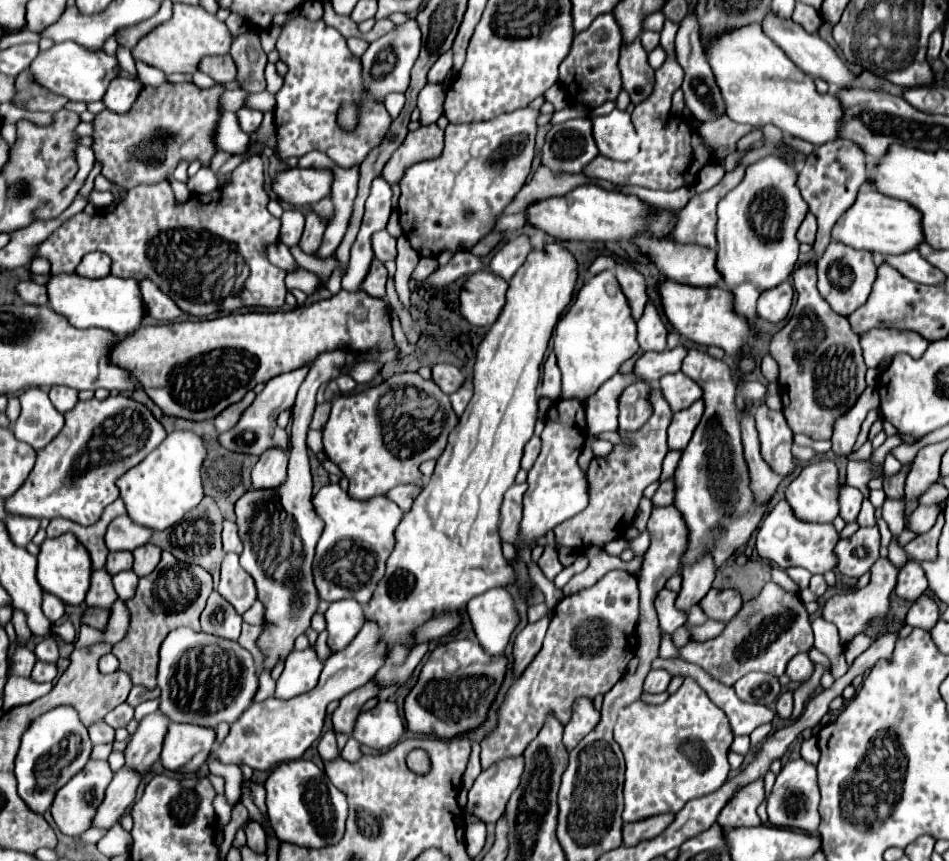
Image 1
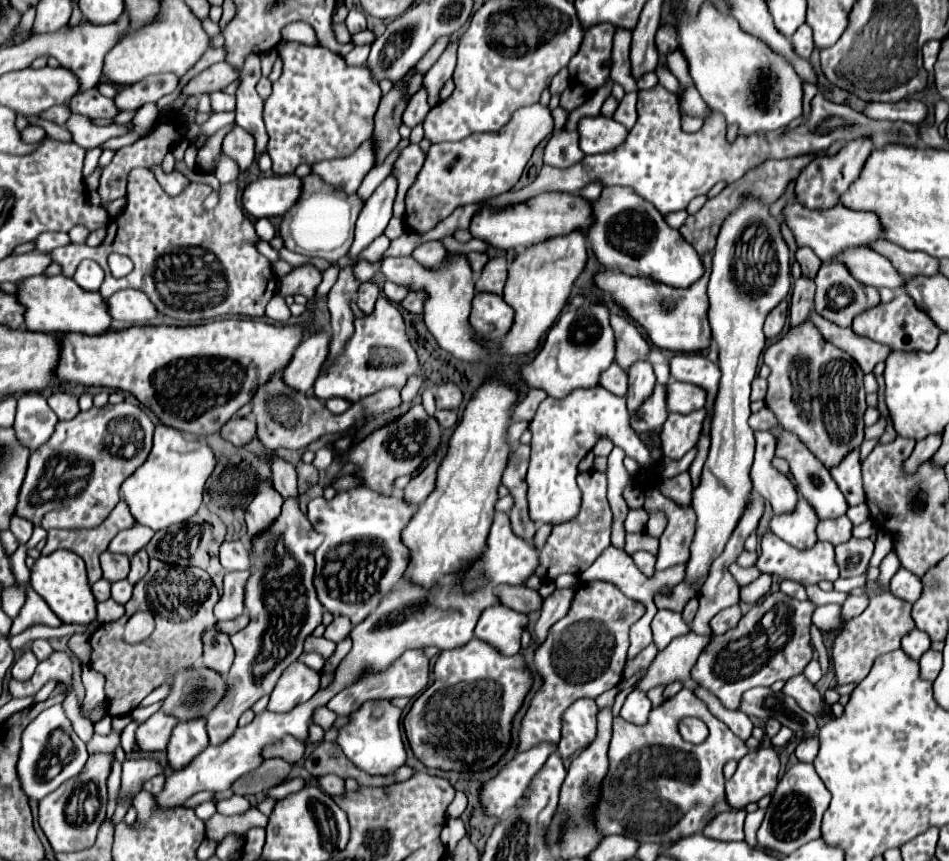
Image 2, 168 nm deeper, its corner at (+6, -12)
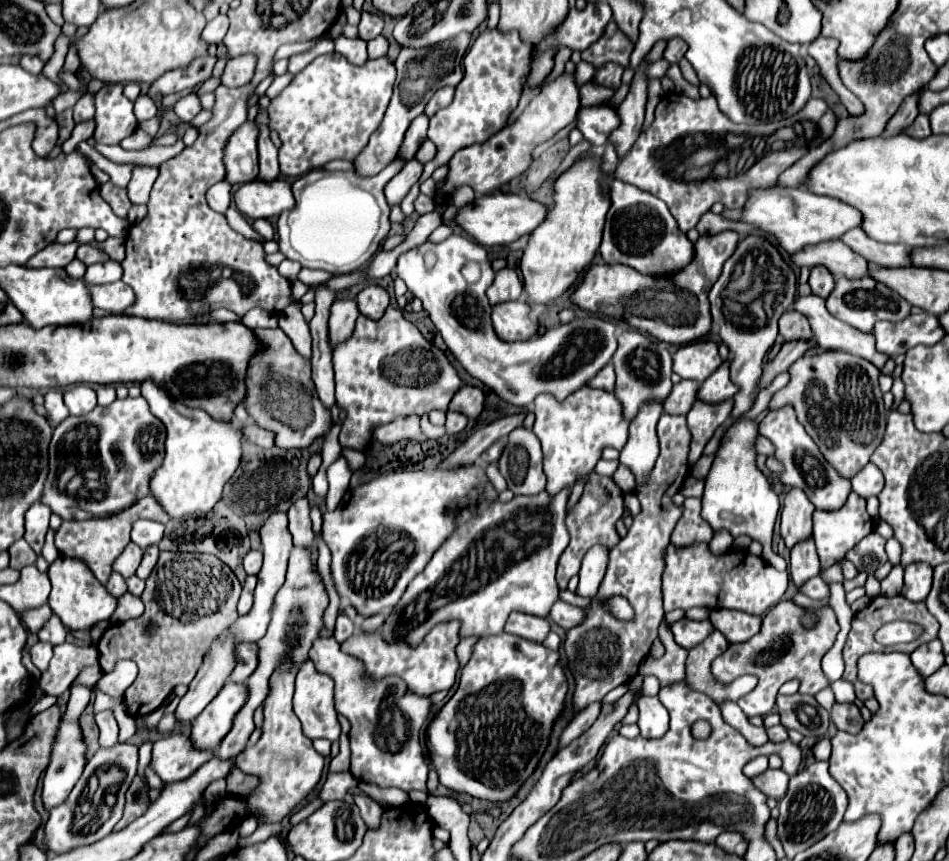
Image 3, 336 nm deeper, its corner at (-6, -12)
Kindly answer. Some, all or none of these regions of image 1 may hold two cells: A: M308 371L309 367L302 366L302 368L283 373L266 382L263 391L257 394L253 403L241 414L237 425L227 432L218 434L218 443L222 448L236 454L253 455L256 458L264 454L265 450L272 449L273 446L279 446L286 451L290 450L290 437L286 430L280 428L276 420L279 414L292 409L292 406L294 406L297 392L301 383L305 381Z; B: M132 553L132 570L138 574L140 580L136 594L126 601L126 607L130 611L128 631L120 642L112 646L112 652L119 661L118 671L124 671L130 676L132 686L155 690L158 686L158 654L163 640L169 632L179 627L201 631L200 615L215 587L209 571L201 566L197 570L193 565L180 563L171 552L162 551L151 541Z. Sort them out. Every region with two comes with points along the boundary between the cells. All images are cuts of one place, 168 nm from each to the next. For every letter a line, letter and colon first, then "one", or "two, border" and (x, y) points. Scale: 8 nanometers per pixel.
A: one
B: two, border (162, 551), (156, 566), (148, 574), (140, 577)

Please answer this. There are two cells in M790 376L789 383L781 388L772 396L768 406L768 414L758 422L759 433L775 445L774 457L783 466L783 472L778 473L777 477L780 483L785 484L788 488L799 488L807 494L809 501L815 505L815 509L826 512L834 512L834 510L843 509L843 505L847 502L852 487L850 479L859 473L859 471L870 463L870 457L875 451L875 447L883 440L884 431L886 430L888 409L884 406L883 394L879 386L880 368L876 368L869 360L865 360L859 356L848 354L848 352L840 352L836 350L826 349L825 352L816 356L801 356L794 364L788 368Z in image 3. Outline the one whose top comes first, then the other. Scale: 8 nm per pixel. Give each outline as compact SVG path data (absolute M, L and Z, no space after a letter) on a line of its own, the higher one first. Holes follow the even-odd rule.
M826 349L816 356L801 356L788 368L788 374L789 383L772 396L768 409L778 410L792 406L797 420L817 444L827 462L830 462L843 478L853 478L867 463L870 463L870 457L875 447L883 440L886 430L889 412L884 406L884 393L879 386L880 368L876 368L869 360L848 352Z
M785 406L778 410L768 410L768 414L758 422L759 433L775 445L774 457L783 466L783 472L778 473L780 483L788 488L799 488L807 494L815 509L826 512L843 509L851 494L851 481L837 473L834 466L827 462L814 440L807 434L795 415L792 406Z

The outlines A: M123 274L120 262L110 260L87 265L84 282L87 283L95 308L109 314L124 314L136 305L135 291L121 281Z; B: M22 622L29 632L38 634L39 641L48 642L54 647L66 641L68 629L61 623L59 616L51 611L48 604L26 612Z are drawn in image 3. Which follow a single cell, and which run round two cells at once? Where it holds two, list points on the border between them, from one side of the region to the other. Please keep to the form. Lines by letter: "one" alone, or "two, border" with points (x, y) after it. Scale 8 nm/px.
A: two, border (120, 280), (98, 285), (87, 284)
B: two, border (54, 613), (46, 623), (38, 633)

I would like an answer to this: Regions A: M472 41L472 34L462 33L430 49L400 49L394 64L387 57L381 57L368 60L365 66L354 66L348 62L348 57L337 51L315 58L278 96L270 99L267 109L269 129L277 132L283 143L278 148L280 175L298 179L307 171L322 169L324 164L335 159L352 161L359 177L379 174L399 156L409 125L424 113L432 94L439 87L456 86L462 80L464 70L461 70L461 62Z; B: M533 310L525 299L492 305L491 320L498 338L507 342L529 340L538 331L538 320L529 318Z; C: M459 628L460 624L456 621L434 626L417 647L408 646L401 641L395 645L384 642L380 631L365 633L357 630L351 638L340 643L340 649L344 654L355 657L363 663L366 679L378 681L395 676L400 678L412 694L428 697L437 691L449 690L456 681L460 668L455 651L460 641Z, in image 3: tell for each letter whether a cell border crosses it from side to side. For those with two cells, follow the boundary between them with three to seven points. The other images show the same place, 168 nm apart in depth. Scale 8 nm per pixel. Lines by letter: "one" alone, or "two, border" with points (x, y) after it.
A: two, border (394, 64), (395, 80), (393, 90), (382, 119), (369, 136), (362, 150), (351, 160)
B: one
C: one

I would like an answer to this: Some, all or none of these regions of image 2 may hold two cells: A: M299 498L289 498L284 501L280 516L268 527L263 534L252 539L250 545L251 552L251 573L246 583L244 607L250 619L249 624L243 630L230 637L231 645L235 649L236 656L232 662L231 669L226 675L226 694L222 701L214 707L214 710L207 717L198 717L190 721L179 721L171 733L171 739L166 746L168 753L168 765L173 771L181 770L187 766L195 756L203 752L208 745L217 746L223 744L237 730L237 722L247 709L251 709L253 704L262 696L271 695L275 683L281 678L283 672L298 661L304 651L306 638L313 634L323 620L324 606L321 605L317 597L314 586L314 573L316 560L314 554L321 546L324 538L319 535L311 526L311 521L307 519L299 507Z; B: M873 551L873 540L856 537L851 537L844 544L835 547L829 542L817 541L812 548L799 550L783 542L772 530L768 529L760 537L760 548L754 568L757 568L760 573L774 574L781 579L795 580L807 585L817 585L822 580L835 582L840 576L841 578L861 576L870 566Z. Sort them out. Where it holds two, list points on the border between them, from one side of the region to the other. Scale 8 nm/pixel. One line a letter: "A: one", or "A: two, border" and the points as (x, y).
A: two, border (206, 717), (205, 729), (210, 744)
B: two, border (834, 547), (834, 558), (840, 575)

